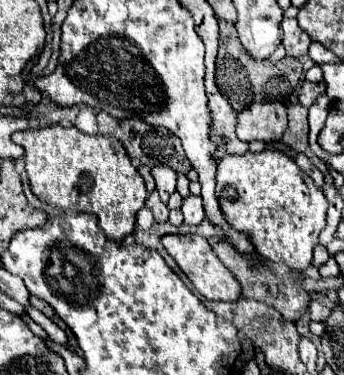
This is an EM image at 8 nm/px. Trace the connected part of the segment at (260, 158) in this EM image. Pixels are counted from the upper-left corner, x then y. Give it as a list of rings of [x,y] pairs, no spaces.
[[[262,150],[262,152],[246,152],[244,156],[224,156],[218,162],[216,174],[216,194],[220,198],[222,212],[230,226],[250,234],[256,252],[266,258],[268,262],[282,262],[290,270],[304,272],[312,262],[312,248],[318,244],[318,236],[326,226],[326,210],[328,200],[322,190],[318,190],[312,178],[296,166],[292,158],[276,150]]]

